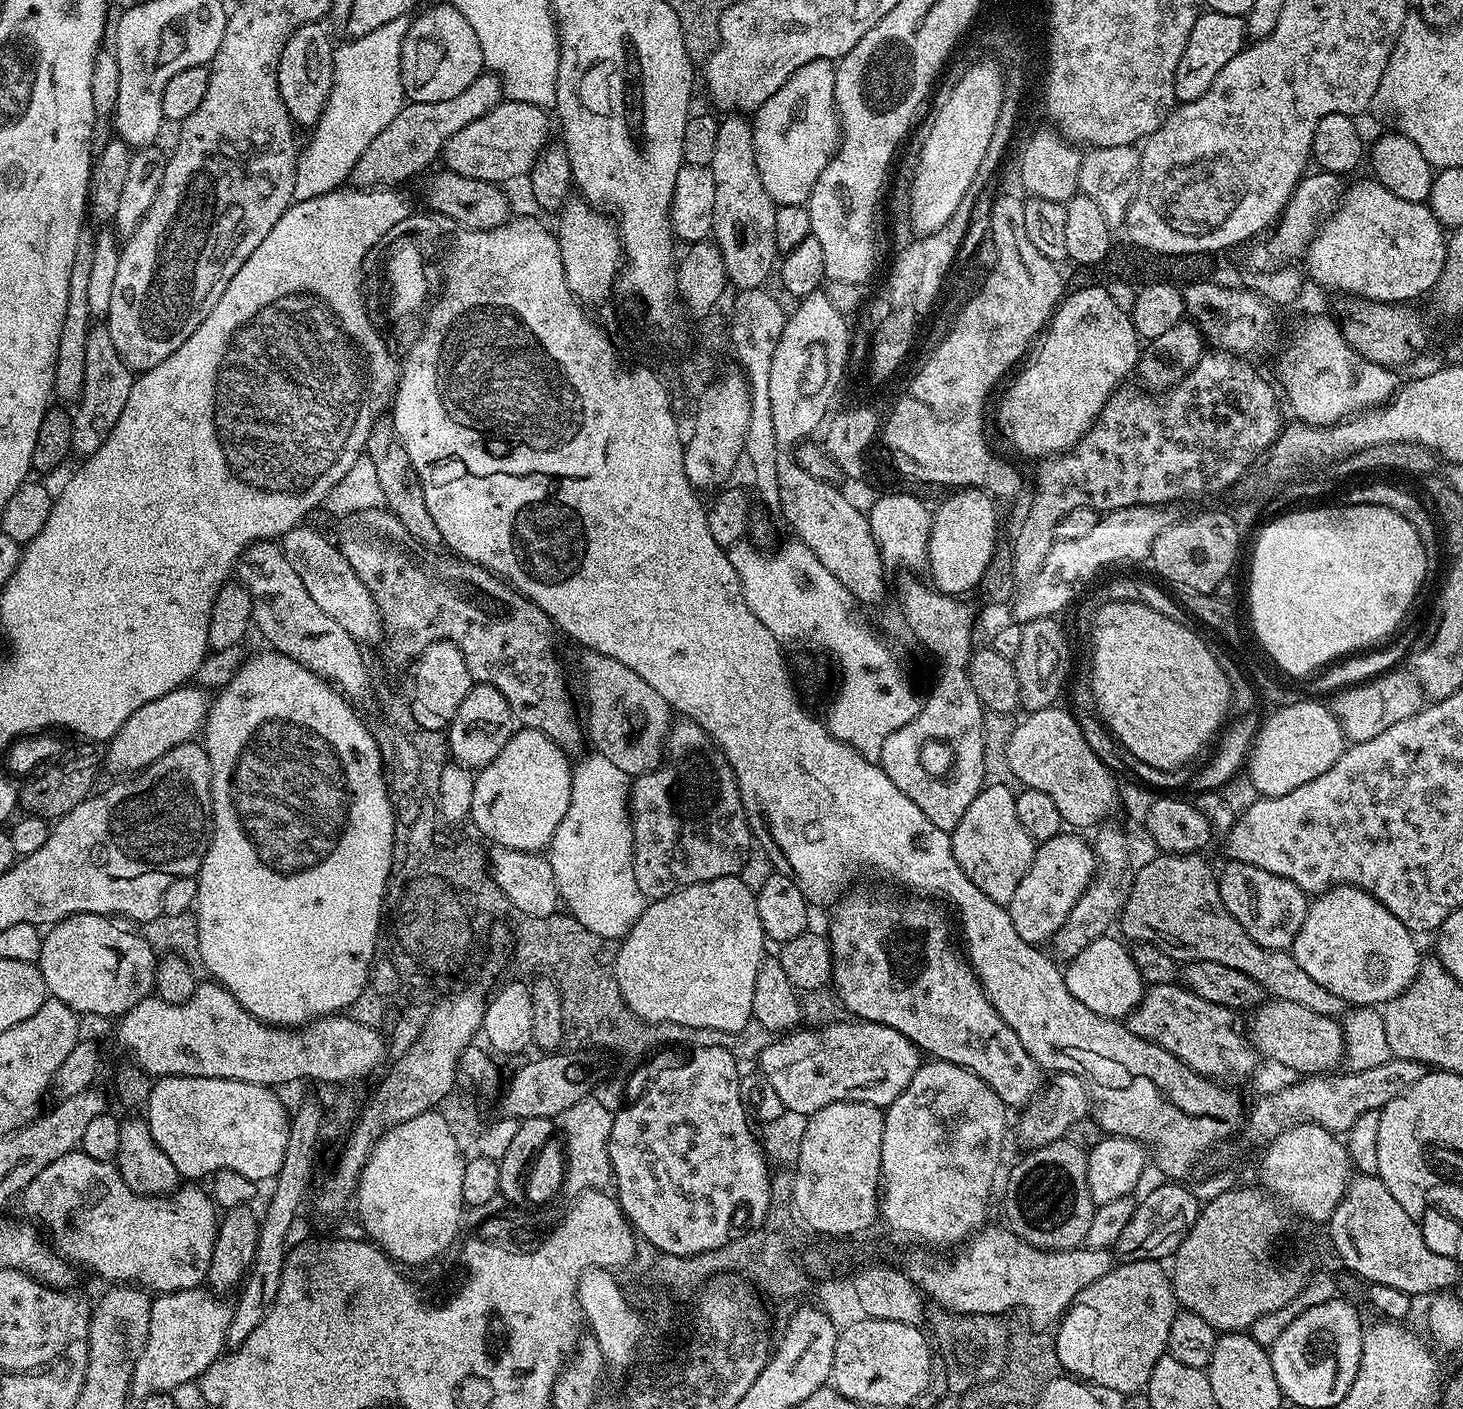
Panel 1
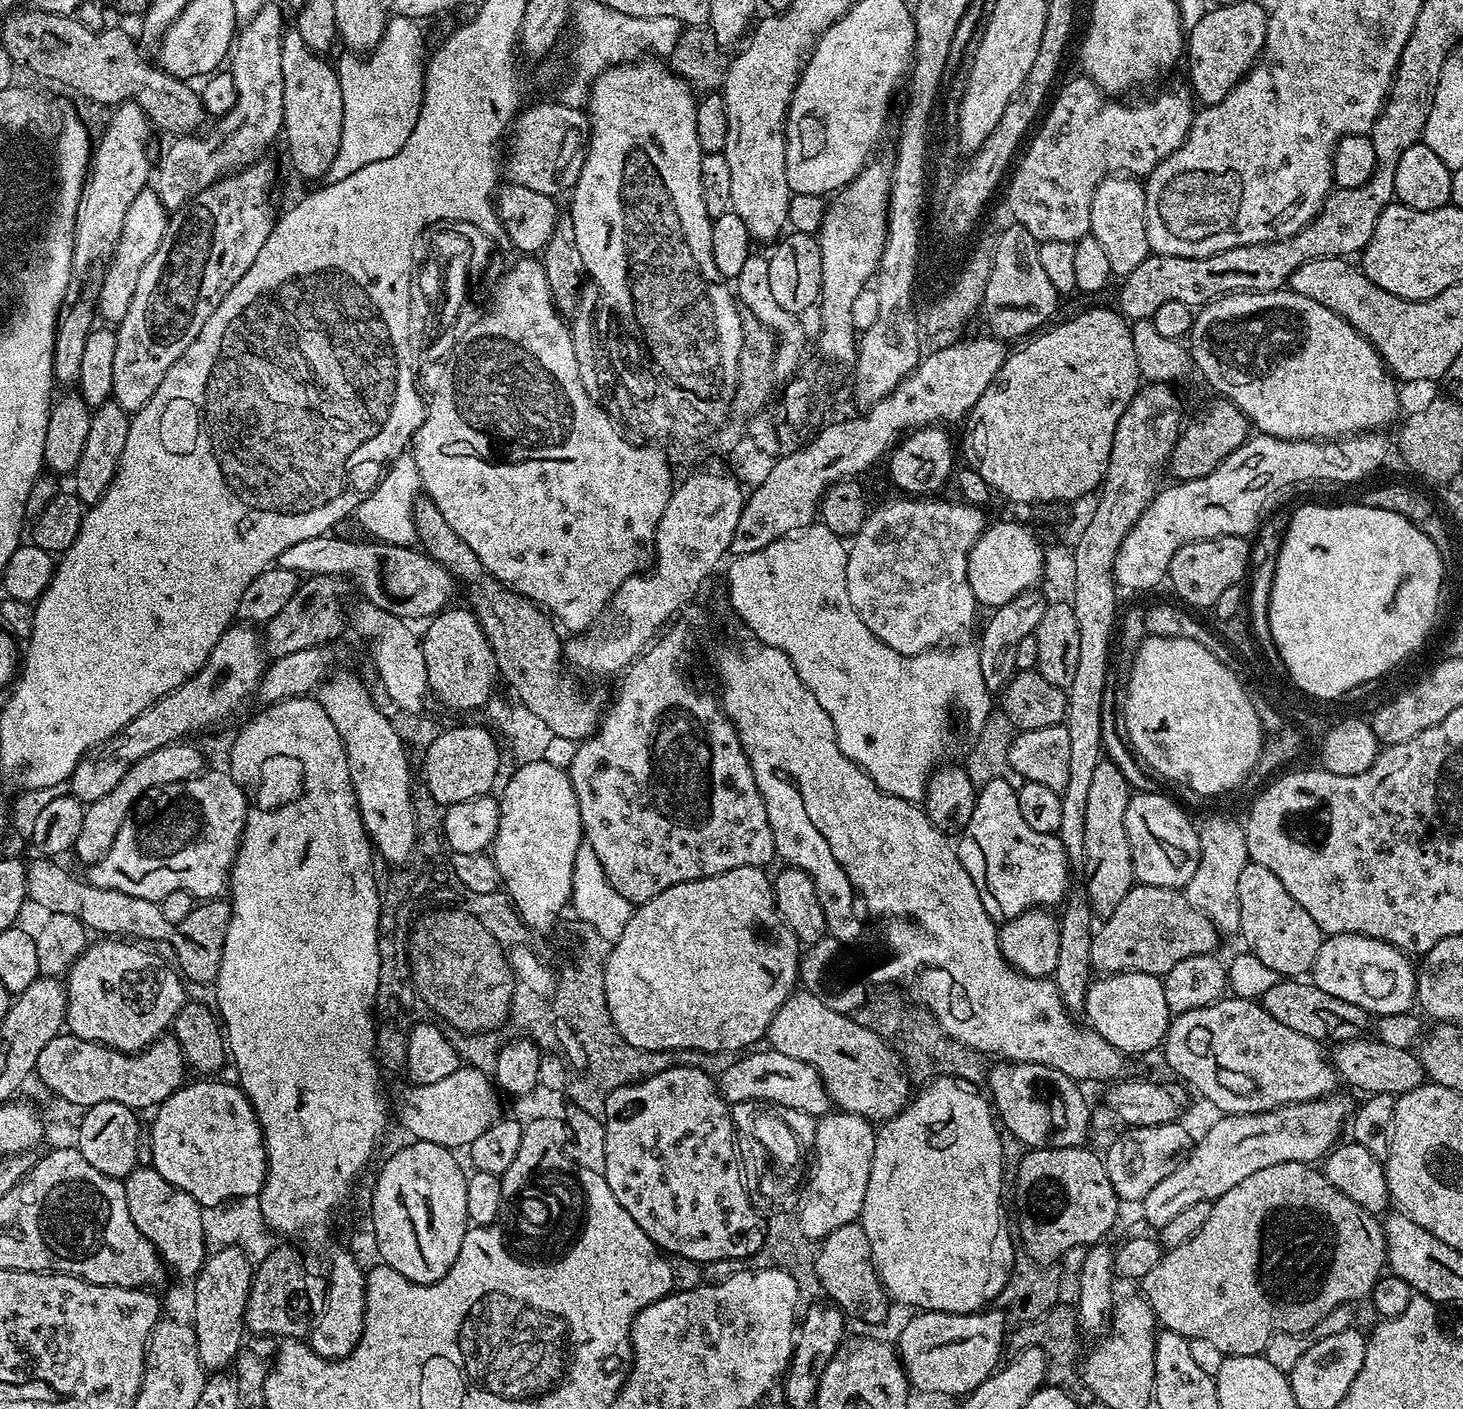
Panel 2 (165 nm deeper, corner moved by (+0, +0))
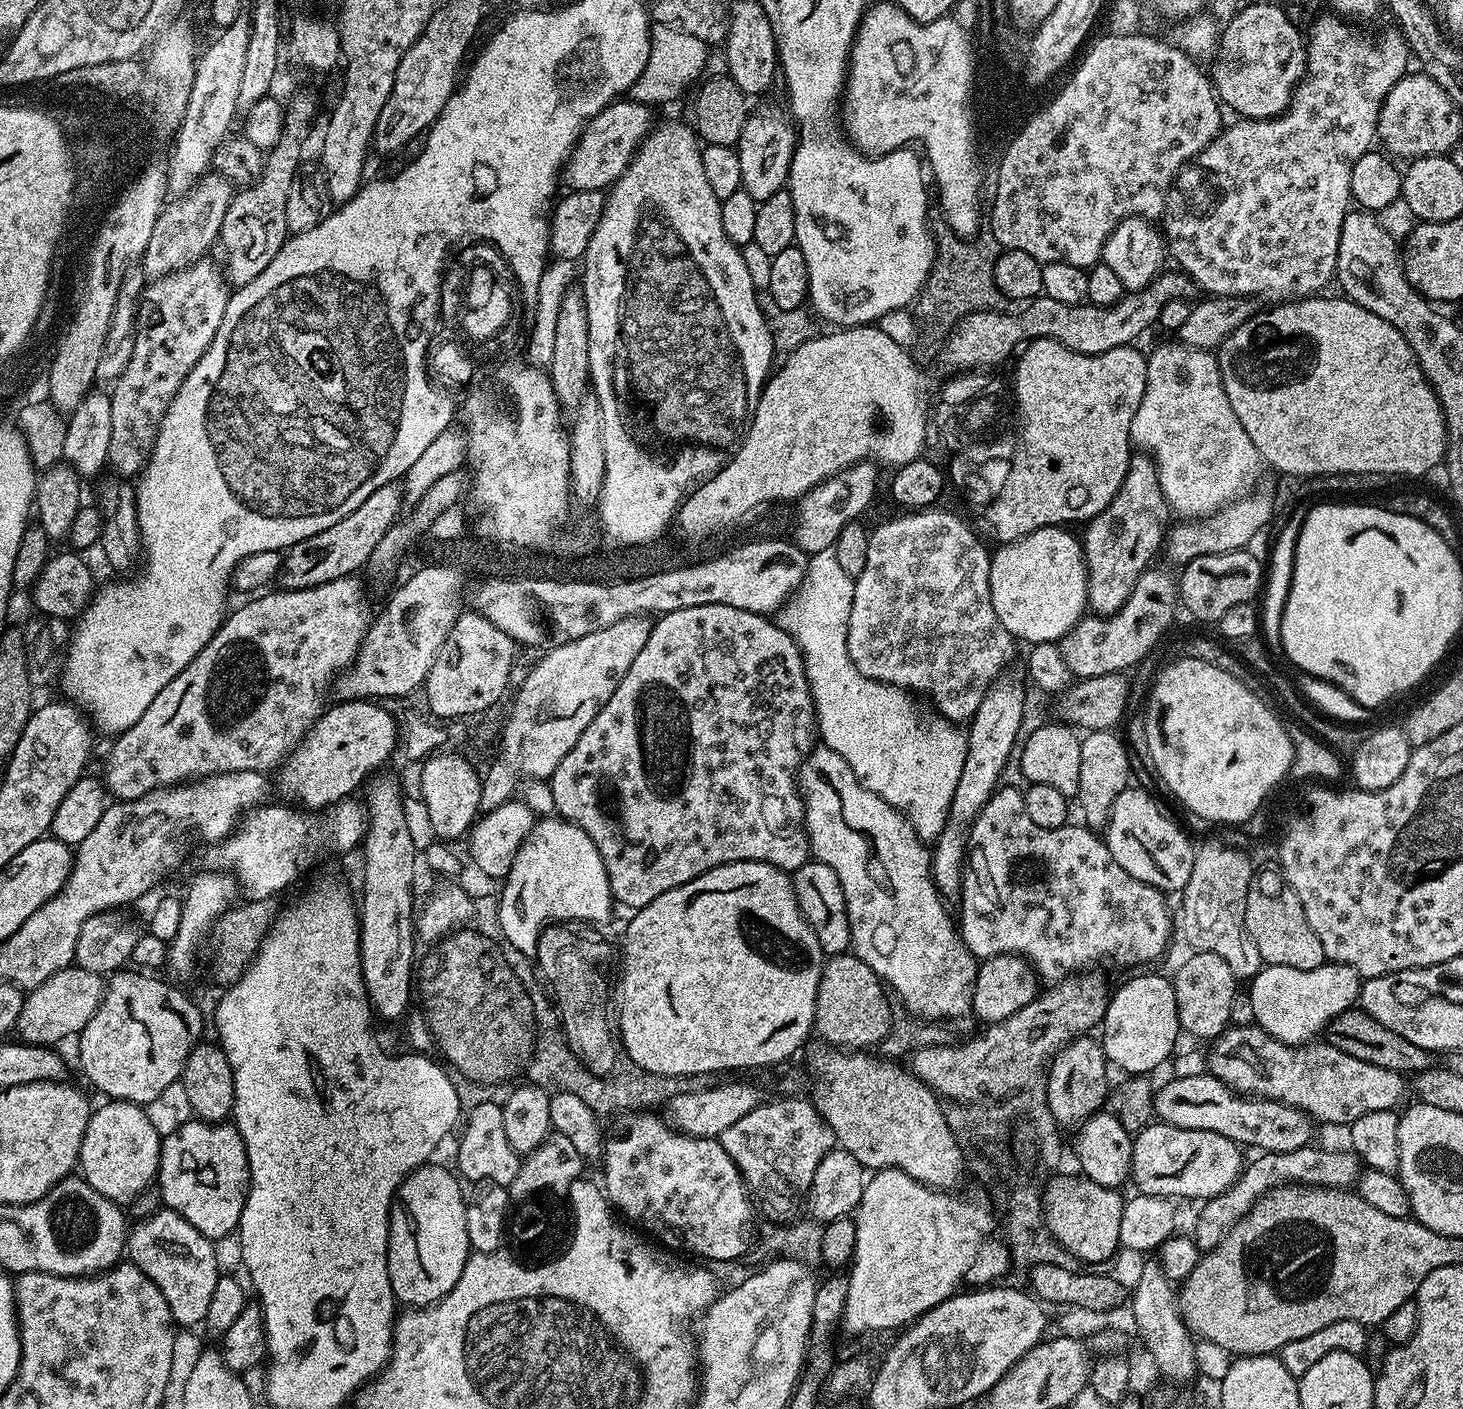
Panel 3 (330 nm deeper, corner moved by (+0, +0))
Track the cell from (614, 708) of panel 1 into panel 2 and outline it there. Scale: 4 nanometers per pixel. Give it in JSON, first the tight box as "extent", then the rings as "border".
{"extent":[414,499,602,742],"border":[[[417,499],[414,506],[414,526],[419,547],[444,567],[453,580],[468,584],[468,600],[476,621],[482,626],[494,650],[496,671],[516,691],[515,698],[525,708],[538,714],[550,726],[553,736],[583,742],[600,727],[602,708],[596,696],[587,696],[576,685],[571,671],[564,672],[566,661],[562,655],[562,639],[556,633],[553,617],[541,605],[501,584],[478,562],[478,554],[454,534],[450,522],[442,518],[442,510],[433,500]]]}

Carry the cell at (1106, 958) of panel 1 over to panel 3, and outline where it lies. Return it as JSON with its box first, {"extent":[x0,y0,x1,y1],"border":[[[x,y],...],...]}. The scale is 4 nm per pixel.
{"extent":[1102,976,1181,1074],"border":[[[1136,976],[1128,980],[1120,989],[1111,993],[1108,1009],[1102,1021],[1102,1043],[1104,1054],[1108,1058],[1109,1065],[1118,1067],[1124,1074],[1150,1074],[1160,1062],[1166,1062],[1175,1050],[1175,1039],[1181,1026],[1178,1022],[1178,1006],[1174,998],[1171,979],[1164,976]]]}

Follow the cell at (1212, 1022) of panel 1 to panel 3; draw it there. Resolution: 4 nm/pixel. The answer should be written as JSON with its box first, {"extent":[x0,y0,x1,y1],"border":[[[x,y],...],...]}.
{"extent":[1206,1023,1406,1126],"border":[[[1255,1023],[1229,1026],[1221,1036],[1211,1041],[1209,1052],[1206,1052],[1206,1068],[1217,1076],[1233,1092],[1246,1096],[1259,1096],[1261,1100],[1277,1100],[1305,1112],[1313,1121],[1325,1120],[1328,1124],[1351,1126],[1362,1114],[1370,1110],[1395,1109],[1396,1103],[1406,1092],[1406,1080],[1399,1072],[1391,1072],[1382,1066],[1362,1062],[1327,1042],[1309,1042],[1306,1044],[1284,1044],[1270,1034],[1266,1034]]]}

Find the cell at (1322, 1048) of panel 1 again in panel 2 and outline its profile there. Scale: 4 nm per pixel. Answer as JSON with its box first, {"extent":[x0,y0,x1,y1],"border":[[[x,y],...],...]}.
{"extent":[1330,1038,1425,1096],"border":[[[1361,1038],[1358,1040],[1342,1040],[1330,1052],[1330,1063],[1336,1069],[1339,1079],[1344,1080],[1352,1088],[1364,1092],[1360,1094],[1390,1094],[1399,1096],[1425,1083],[1424,1068],[1415,1051],[1398,1046],[1386,1046],[1378,1038]]]}

